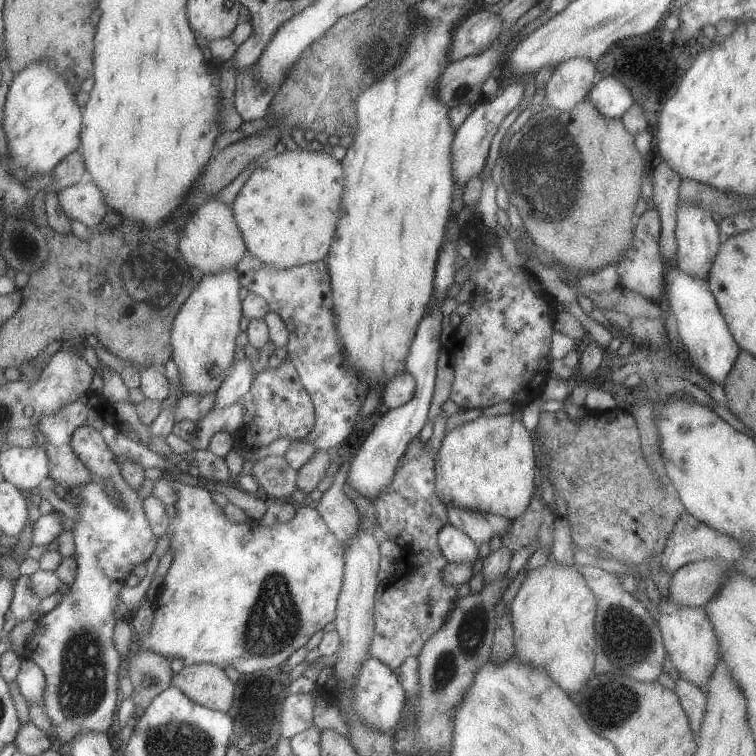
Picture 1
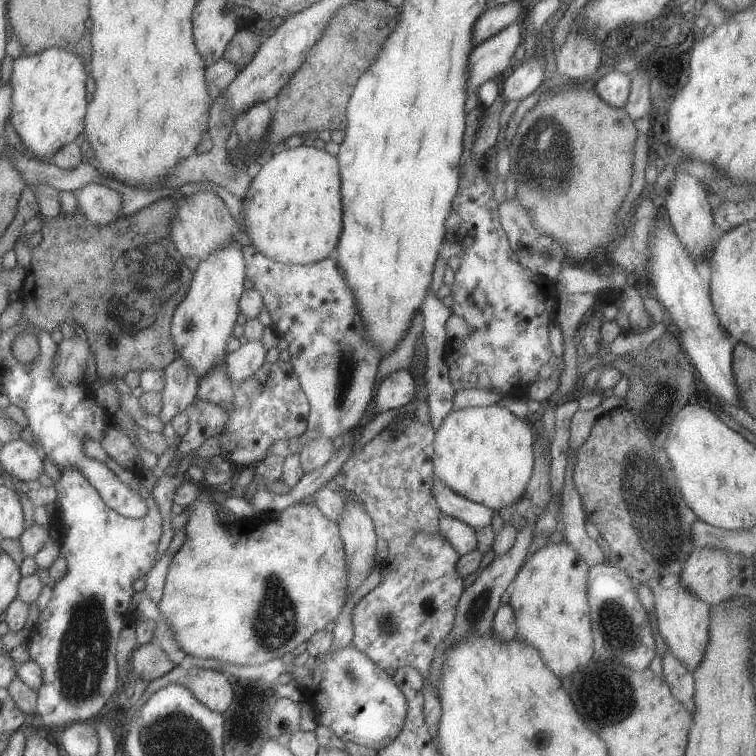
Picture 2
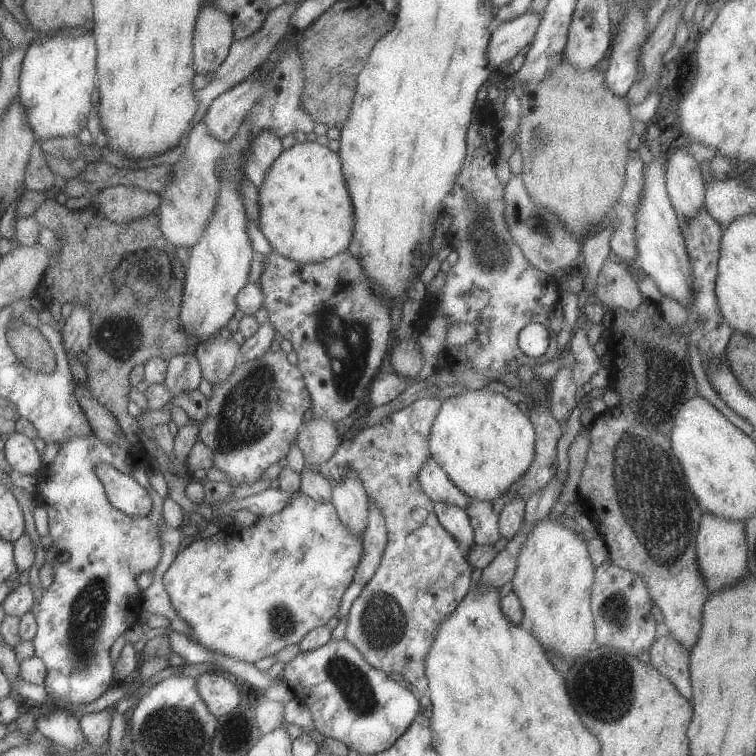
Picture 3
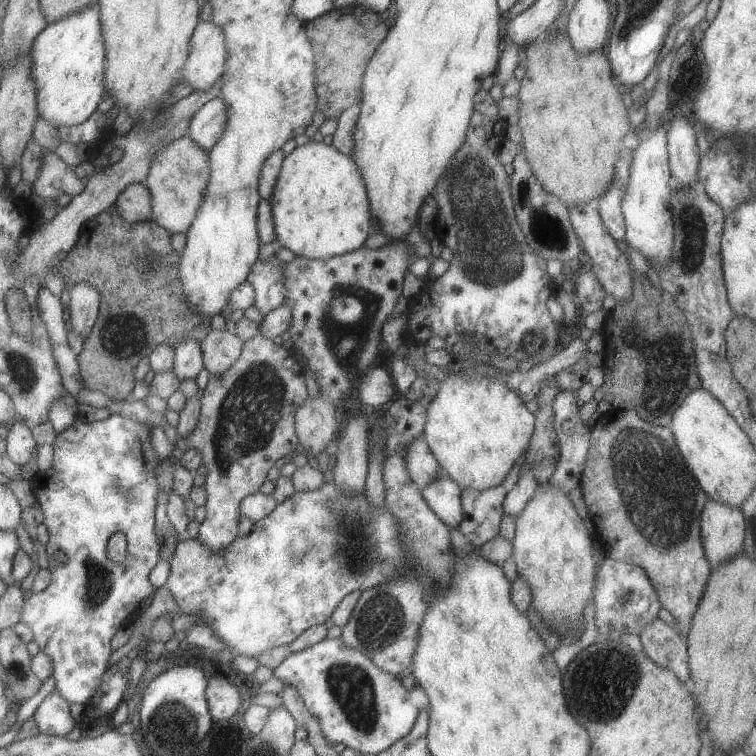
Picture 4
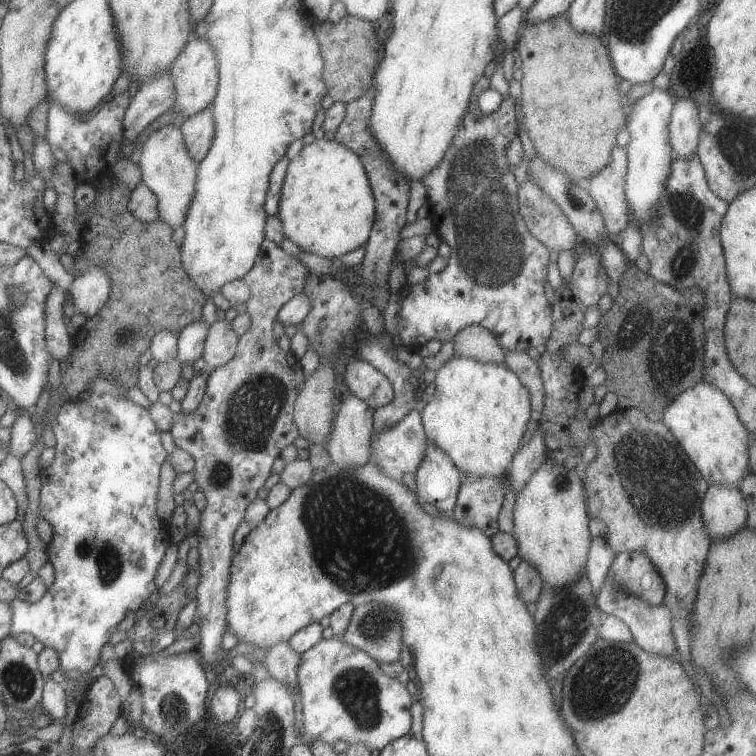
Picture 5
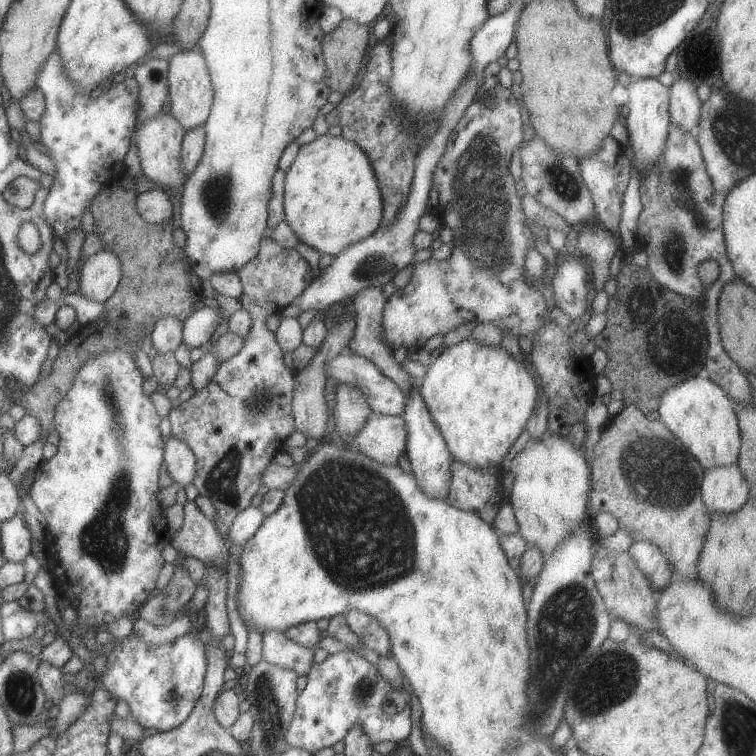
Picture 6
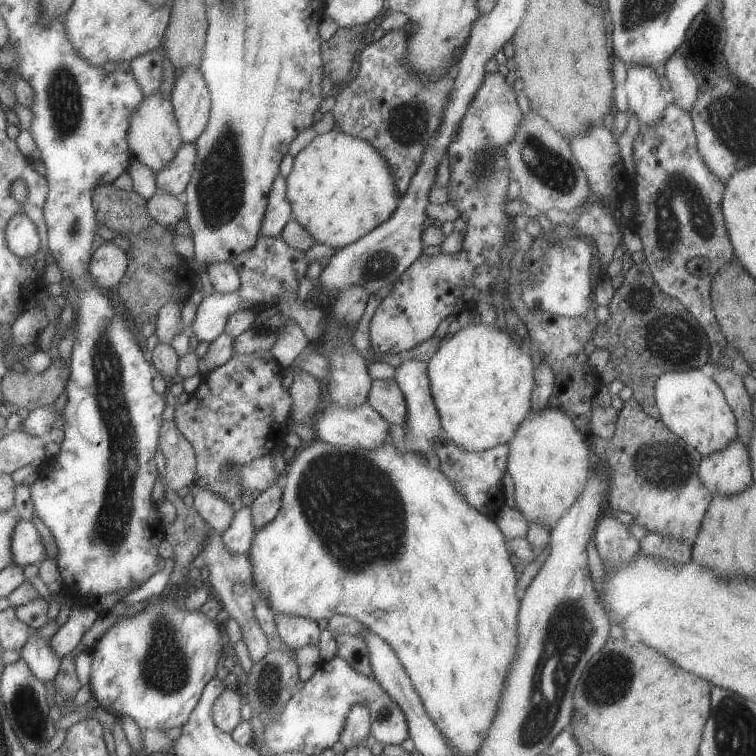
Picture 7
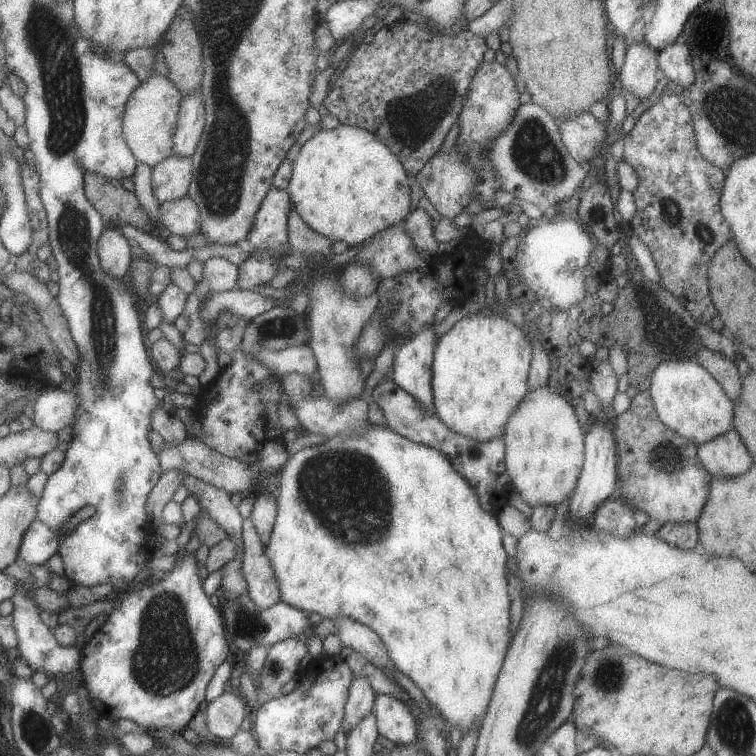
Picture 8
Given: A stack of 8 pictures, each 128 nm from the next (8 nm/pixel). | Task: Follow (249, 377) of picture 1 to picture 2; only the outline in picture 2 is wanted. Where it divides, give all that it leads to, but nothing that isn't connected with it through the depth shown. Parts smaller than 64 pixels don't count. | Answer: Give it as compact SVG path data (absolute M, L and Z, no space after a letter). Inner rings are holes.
M259 339L245 342L231 354L226 354L222 364L226 367L226 374L232 381L233 387L253 375L261 367L261 364L266 362L265 355L265 348Z

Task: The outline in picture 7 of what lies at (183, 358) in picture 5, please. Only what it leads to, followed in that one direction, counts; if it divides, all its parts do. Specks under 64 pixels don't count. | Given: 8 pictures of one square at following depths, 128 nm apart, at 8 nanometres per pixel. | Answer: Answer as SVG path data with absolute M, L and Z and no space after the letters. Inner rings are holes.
M211 292L197 306L195 319L189 325L187 332L192 333L199 343L211 343L221 332L223 325L231 314L239 310L247 310L259 316L270 307L268 302L257 302L241 299L237 292Z

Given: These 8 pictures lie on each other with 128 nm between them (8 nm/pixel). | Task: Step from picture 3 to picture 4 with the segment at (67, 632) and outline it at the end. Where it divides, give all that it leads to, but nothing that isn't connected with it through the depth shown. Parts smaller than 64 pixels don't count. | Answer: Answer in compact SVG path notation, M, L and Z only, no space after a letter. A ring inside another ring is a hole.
M77 413L73 419L73 423L65 430L59 432L56 435L53 445L54 454L52 457L52 463L46 470L35 470L32 474L30 483L32 484L33 498L41 509L43 514L42 523L48 532L48 541L45 544L46 559L48 560L47 569L50 571L51 579L49 584L41 591L32 593L27 600L23 602L23 608L21 608L20 622L26 624L31 630L33 637L32 640L38 646L39 652L44 652L47 658L51 660L51 677L55 682L55 690L57 694L61 695L69 704L85 704L89 702L89 698L97 686L101 684L101 675L105 672L108 666L109 656L111 655L111 647L109 646L109 640L113 638L113 634L121 628L131 627L135 622L139 614L139 604L143 598L151 596L154 586L149 584L147 580L147 574L151 572L151 569L155 566L155 563L159 558L159 542L157 542L157 536L155 536L155 521L154 510L156 509L157 500L157 478L153 475L155 472L155 466L159 463L157 456L155 456L155 450L151 448L149 443L150 427L144 424L143 421L133 419L114 414L109 415L104 420L87 422L85 416L82 413ZM115 532L121 532L125 536L126 540L126 556L124 563L118 564L113 560L107 558L107 540ZM57 552L61 552L65 556L65 564L59 564L57 562Z

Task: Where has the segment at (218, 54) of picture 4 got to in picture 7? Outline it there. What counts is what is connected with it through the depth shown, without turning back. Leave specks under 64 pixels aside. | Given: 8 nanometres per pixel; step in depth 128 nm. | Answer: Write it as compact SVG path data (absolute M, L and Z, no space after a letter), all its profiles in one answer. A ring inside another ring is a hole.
M199 70L175 71L171 105L178 123L181 145L195 143L208 122L209 94Z

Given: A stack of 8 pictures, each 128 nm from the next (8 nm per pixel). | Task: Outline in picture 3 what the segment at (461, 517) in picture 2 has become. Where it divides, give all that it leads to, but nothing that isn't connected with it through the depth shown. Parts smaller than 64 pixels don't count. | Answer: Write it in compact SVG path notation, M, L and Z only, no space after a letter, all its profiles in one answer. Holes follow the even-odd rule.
M429 457L429 460L419 468L417 480L423 492L433 502L444 502L453 504L461 510L467 508L469 497L464 495L452 482L447 478L447 474L439 468L438 464Z

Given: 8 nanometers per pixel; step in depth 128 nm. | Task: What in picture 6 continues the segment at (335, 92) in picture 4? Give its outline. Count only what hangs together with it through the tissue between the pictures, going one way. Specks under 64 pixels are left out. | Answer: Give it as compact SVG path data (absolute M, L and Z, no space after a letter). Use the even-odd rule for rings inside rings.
M342 18L342 22L323 38L322 52L326 67L325 84L343 96L355 88L355 76L366 59L369 40L367 25Z

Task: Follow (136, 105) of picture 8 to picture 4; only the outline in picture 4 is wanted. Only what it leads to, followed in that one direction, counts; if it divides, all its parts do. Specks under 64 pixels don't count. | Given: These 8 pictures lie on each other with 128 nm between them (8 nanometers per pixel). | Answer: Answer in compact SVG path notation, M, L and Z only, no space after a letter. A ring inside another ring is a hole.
M181 136L153 154L145 185L152 200L150 218L170 234L186 234L203 204L210 175L209 154L189 136Z

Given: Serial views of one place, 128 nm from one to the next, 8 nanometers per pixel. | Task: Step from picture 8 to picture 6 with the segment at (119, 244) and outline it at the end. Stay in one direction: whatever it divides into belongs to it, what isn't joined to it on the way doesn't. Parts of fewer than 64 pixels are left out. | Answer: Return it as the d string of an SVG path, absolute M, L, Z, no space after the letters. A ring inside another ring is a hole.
M107 250L84 259L77 273L81 295L102 304L114 295L122 276L117 256Z

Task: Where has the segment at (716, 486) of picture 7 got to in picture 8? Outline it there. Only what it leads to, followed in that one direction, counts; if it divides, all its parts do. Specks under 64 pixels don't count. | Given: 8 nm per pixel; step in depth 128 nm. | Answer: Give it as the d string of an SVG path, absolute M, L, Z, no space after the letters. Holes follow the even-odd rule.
M735 429L697 444L696 454L701 466L707 469L712 478L741 476L751 468L754 461Z

